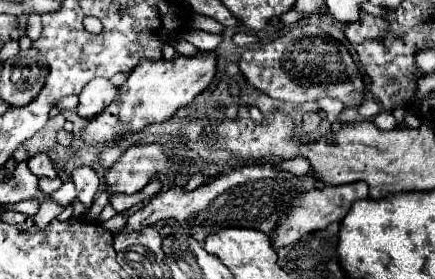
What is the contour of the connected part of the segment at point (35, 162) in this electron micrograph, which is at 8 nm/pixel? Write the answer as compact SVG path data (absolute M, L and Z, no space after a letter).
M45 152L33 154L33 156L27 160L27 166L29 166L29 170L31 170L35 176L39 176L39 178L43 178L43 176L55 178L55 176L57 176L57 170L53 168L51 158L49 158Z

